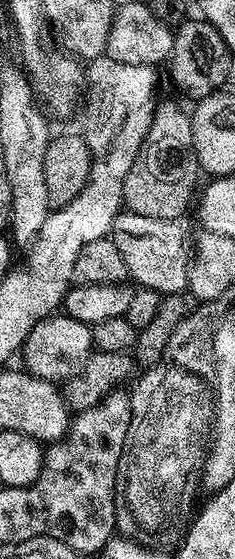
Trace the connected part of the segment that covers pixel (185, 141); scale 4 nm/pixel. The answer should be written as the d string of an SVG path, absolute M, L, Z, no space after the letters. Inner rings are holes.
M162 101L157 106L138 157L122 181L122 199L129 212L144 215L155 223L170 223L189 207L200 174L190 119L191 114L174 101Z

